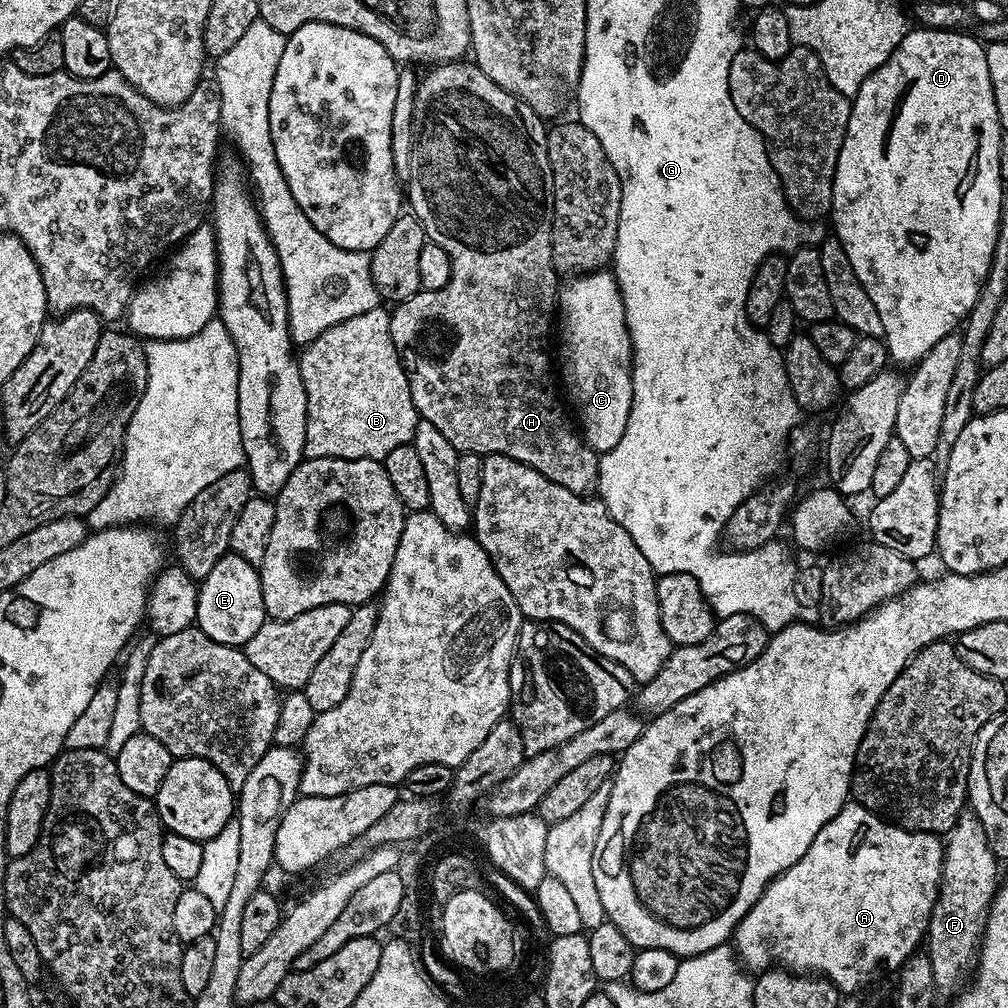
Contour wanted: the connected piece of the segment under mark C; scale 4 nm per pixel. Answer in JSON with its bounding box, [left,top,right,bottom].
[558,271,632,454]

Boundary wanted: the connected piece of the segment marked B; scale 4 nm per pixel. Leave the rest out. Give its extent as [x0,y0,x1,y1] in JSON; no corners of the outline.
[299,306,418,461]

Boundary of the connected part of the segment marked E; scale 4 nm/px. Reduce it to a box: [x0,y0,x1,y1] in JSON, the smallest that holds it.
[195,554,266,646]

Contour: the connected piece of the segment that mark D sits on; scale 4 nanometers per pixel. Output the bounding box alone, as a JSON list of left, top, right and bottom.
[831,26,1006,366]

